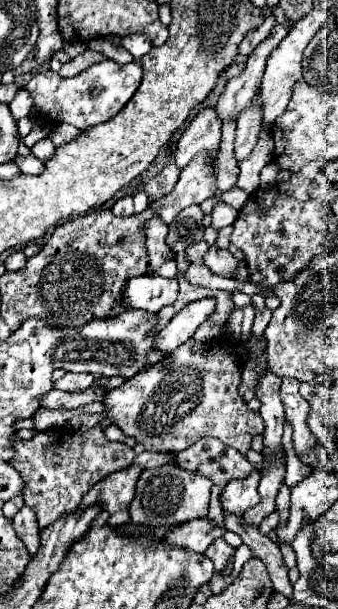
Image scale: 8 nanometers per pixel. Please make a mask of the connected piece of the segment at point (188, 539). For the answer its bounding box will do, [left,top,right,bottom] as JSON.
[165,519,225,553]

